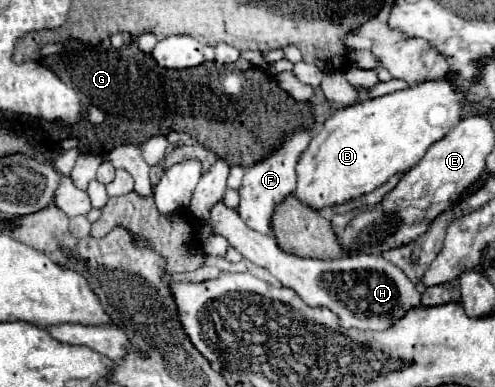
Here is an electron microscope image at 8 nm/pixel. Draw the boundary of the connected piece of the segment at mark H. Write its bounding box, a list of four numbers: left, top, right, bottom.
[211,202,421,330]

